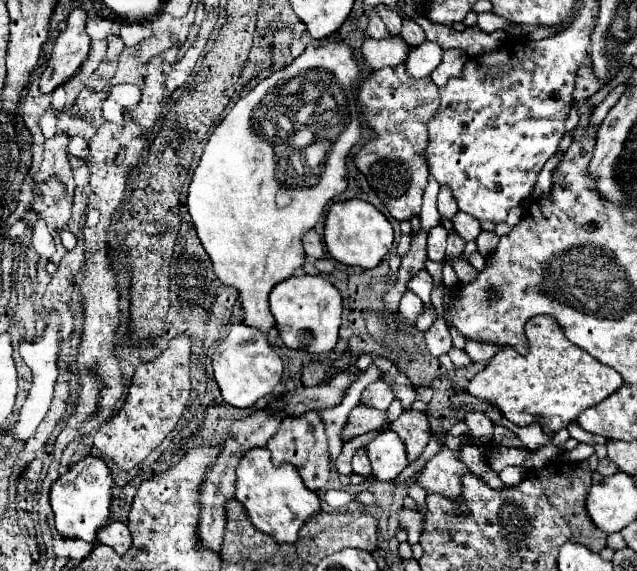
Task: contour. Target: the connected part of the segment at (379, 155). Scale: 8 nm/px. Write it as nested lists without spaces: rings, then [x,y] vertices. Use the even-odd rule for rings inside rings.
[[[398,64],[394,68],[372,72],[372,76],[360,86],[358,100],[368,124],[374,130],[374,138],[364,144],[354,162],[368,178],[372,190],[378,194],[388,212],[398,222],[412,220],[420,212],[422,194],[428,184],[428,168],[424,158],[428,142],[426,124],[440,106],[438,86],[430,78],[412,80],[404,72],[404,64]]]

